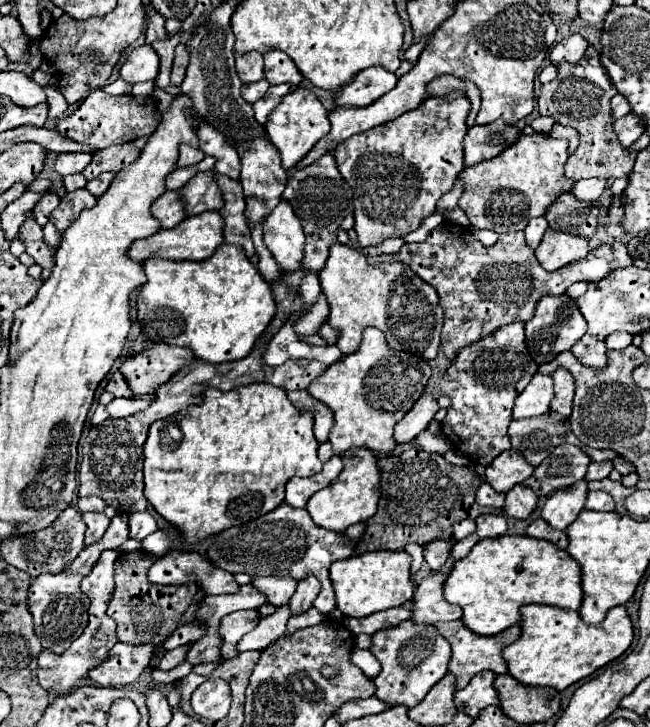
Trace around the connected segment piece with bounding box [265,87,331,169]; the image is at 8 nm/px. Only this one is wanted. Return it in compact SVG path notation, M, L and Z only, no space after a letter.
M297 87L295 91L291 91L289 95L285 95L283 103L277 105L277 111L273 111L273 115L269 115L269 123L265 125L271 143L279 149L281 153L281 161L283 161L283 169L291 169L295 163L299 163L307 151L329 133L331 125L327 119L327 111L321 105L321 101L315 97L315 93L311 93L305 87Z

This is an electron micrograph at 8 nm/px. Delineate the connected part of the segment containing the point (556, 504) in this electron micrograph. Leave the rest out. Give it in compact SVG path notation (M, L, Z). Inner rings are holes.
M587 481L575 483L569 489L555 491L553 495L547 497L541 517L553 529L565 531L569 527L569 523L573 523L577 519L577 515L581 513L583 505L585 505L585 495L587 495Z

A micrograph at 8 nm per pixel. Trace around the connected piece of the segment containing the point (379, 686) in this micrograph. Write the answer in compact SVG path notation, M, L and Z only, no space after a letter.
M409 619L397 627L377 631L369 651L381 663L381 673L371 679L375 683L375 697L391 707L405 705L409 709L423 701L429 689L447 675L451 659L451 645L433 625L417 625Z

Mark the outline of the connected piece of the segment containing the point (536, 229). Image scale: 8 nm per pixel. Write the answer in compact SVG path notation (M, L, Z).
M535 217L535 219L531 219L531 221L527 223L527 227L525 227L527 245L535 249L535 247L541 243L541 239L543 239L545 229L547 229L547 219L545 219L545 217Z

